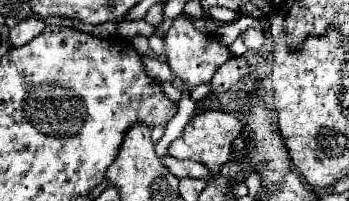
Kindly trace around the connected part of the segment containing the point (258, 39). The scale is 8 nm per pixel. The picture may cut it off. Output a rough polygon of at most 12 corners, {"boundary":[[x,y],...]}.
{"boundary":[[249,28],[243,32],[245,46],[259,50],[267,36],[261,30]]}

